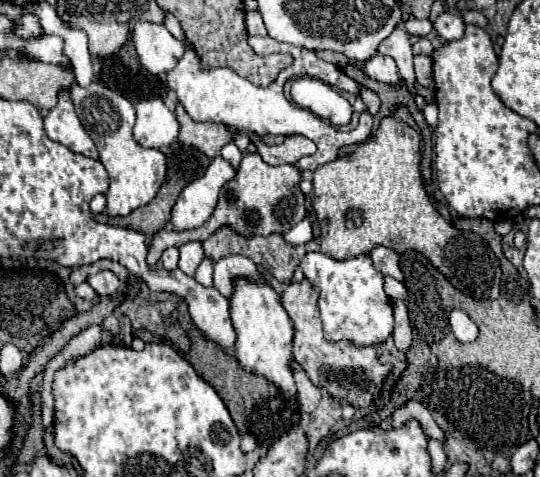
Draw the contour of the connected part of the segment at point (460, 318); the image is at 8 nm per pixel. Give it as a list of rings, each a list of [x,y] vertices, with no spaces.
[[[452,310],[449,323],[454,336],[461,343],[472,342],[478,336],[478,326],[462,310]]]

